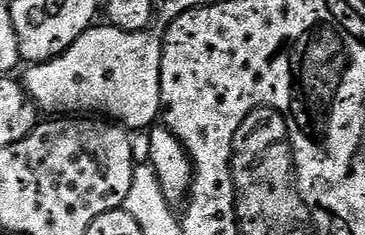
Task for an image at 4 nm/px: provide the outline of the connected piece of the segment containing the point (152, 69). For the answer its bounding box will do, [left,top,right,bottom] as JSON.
[23,27,164,131]

